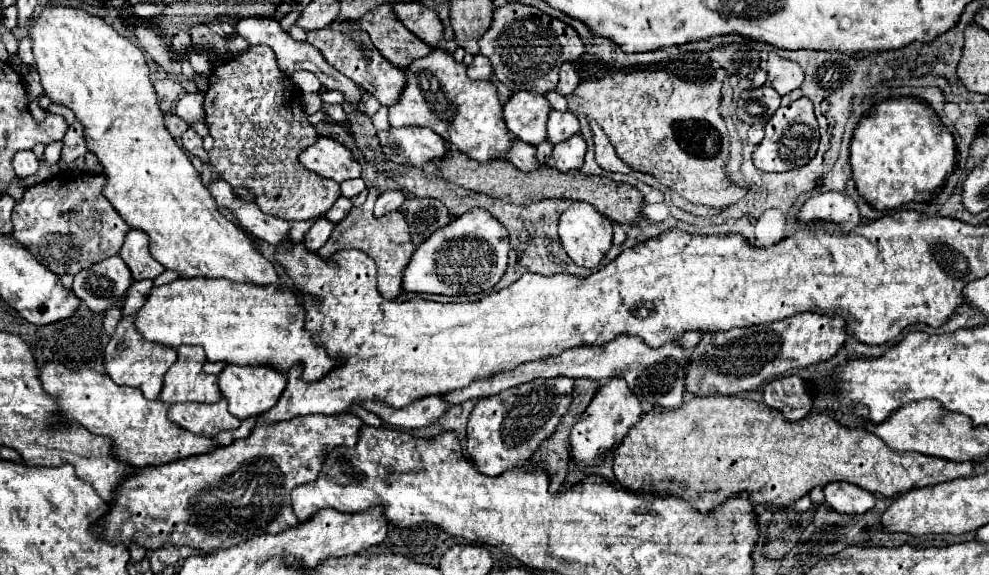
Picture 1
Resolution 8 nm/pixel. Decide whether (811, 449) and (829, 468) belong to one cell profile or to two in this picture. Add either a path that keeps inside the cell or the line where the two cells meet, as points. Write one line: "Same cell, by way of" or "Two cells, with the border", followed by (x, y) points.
Same cell, by way of (816, 464)

